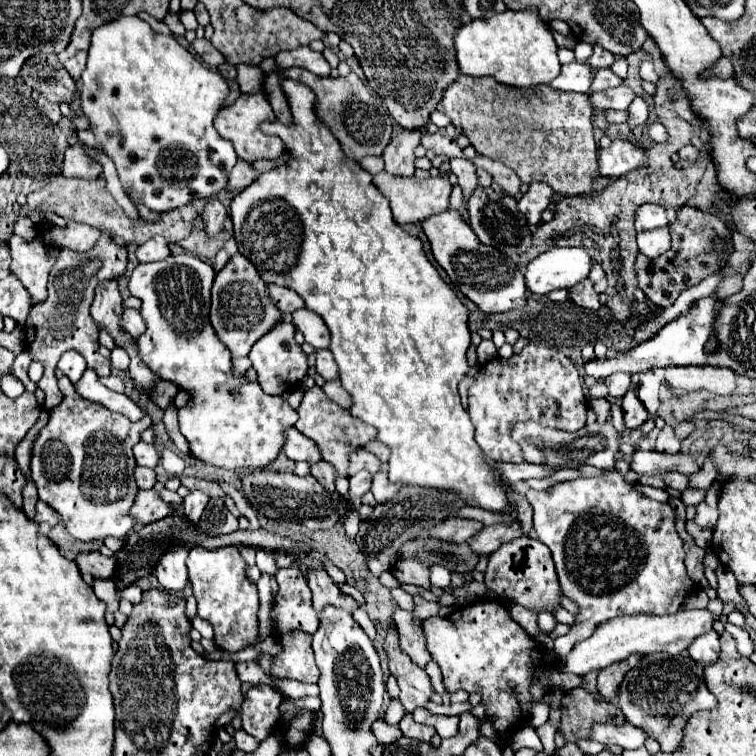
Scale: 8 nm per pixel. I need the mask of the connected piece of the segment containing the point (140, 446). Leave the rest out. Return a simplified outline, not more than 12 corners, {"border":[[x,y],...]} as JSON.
{"border":[[137,442],[133,448],[139,466],[155,468],[159,454],[153,444]]}

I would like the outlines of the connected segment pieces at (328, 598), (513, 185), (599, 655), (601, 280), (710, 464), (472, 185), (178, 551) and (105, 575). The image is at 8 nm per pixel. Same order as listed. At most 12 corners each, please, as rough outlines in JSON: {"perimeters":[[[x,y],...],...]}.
{"perimeters":[[[307,568],[313,606],[325,604],[347,612],[357,608],[351,596],[341,596],[337,584],[323,568]],[[477,154],[471,162],[487,170],[503,192],[515,196],[521,180],[505,164]],[[709,610],[621,616],[561,660],[603,670],[629,654],[679,654],[713,630]],[[595,263],[588,278],[594,286],[605,286],[607,279],[604,270]],[[705,456],[703,468],[689,476],[691,488],[711,488],[717,464]],[[451,158],[457,176],[467,204],[477,188],[475,166],[463,158]],[[171,548],[155,566],[165,590],[179,592],[189,578],[189,548]],[[101,552],[77,556],[81,574],[113,580],[117,560]]]}

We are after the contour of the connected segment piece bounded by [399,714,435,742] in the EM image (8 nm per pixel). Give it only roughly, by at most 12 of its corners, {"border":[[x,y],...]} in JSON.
{"border":[[411,714],[403,716],[399,728],[405,738],[429,742],[431,726],[417,724]]}

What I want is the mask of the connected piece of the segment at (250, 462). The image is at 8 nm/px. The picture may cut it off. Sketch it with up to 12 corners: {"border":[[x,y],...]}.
{"border":[[139,264],[135,340],[189,394],[181,434],[225,470],[265,468],[297,412],[233,374],[209,322],[215,270]]}

